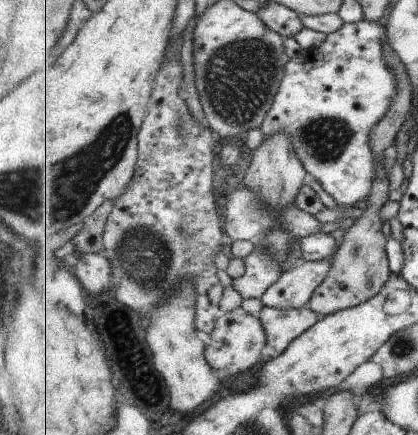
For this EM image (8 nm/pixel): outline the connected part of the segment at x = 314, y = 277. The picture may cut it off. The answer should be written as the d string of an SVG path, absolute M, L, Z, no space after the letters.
M333 258L319 262L303 261L284 271L281 278L263 294L264 307L277 310L308 307L315 290L333 268Z

